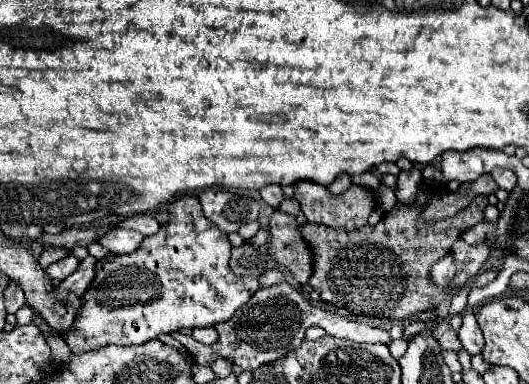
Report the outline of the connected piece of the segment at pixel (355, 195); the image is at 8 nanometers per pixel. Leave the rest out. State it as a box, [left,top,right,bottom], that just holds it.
[295,181,377,231]

